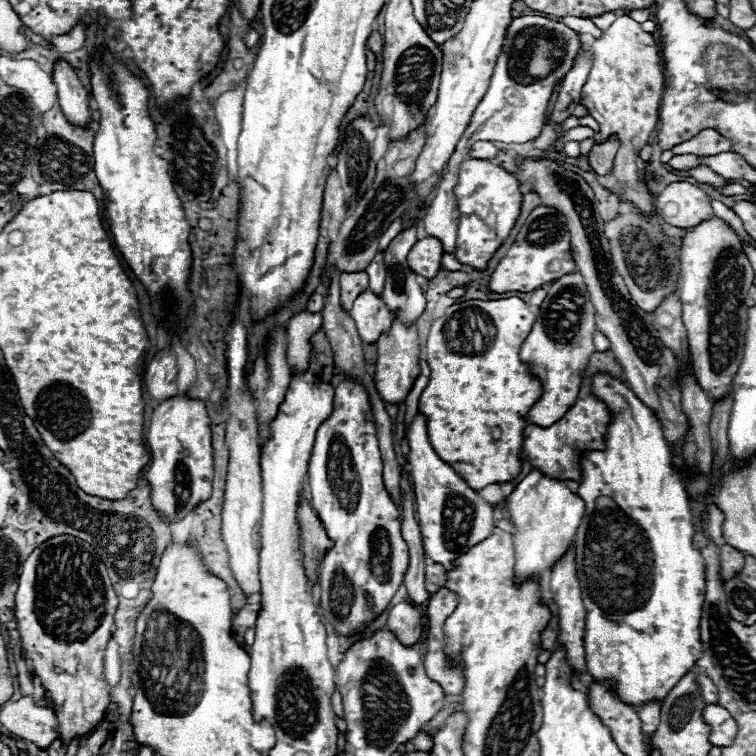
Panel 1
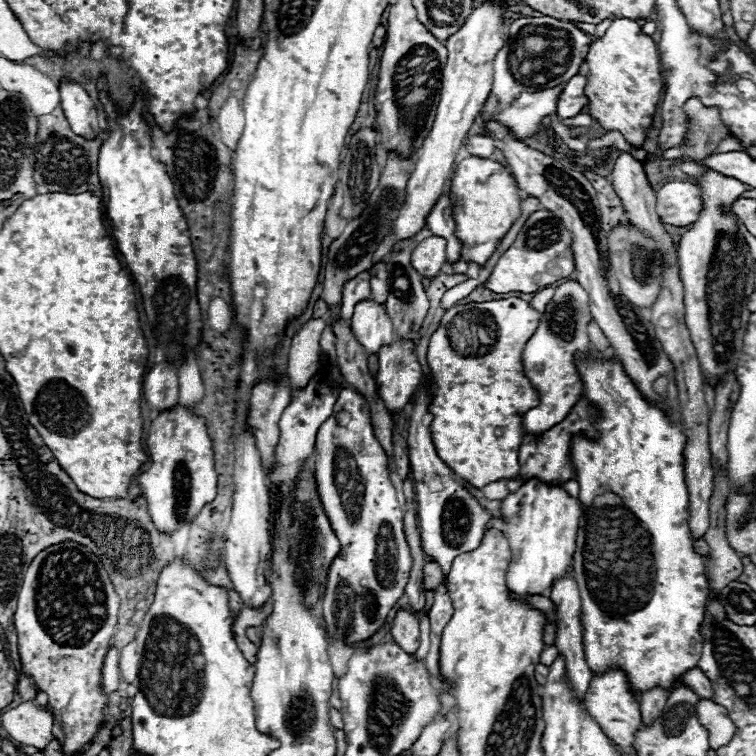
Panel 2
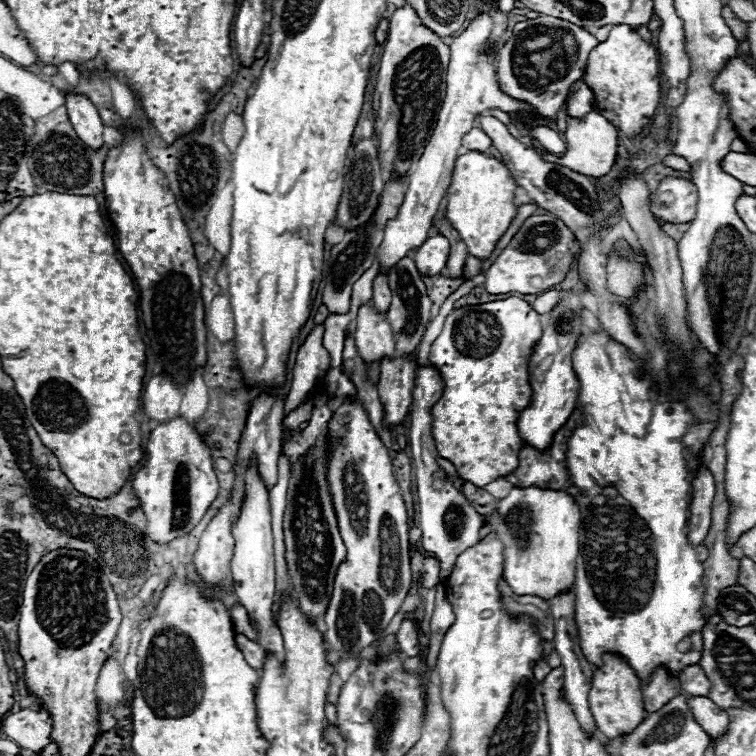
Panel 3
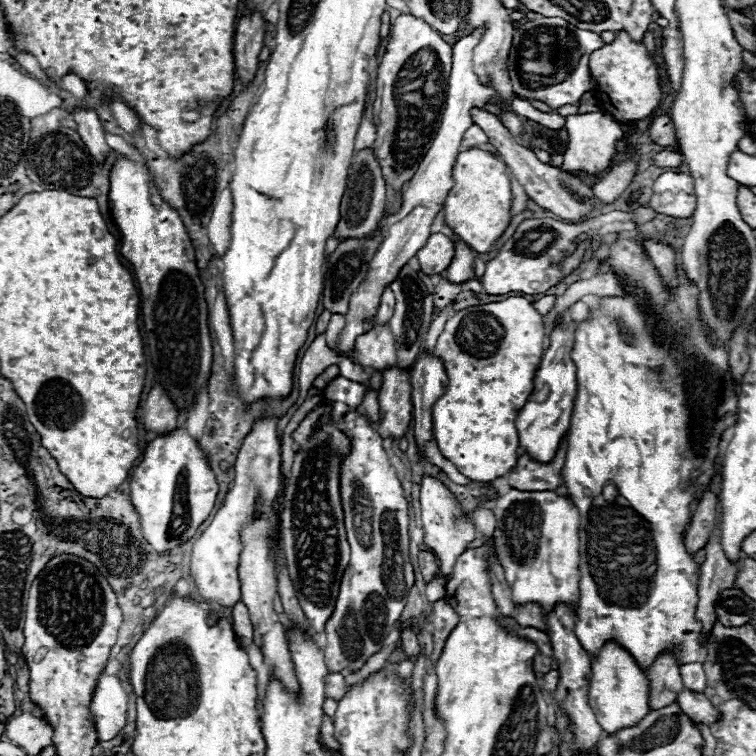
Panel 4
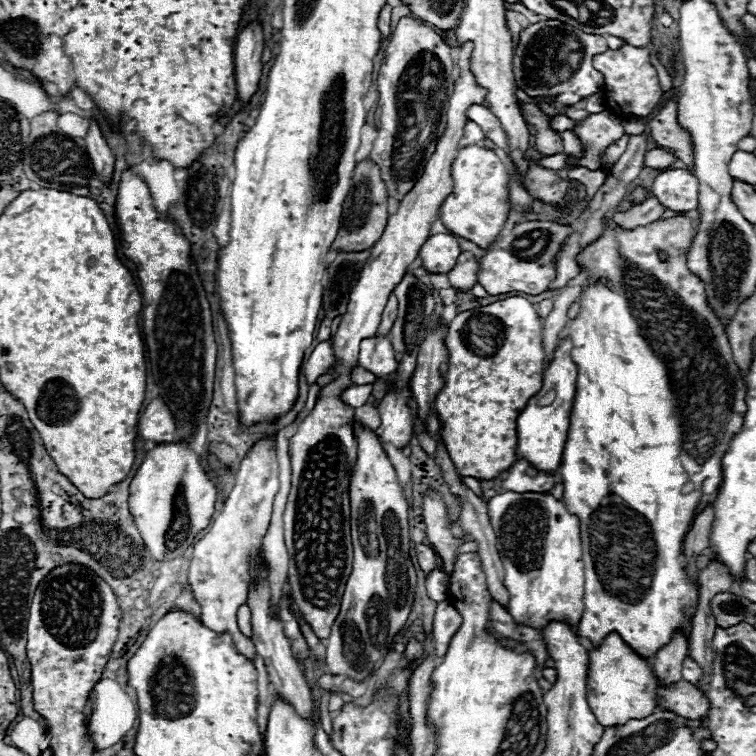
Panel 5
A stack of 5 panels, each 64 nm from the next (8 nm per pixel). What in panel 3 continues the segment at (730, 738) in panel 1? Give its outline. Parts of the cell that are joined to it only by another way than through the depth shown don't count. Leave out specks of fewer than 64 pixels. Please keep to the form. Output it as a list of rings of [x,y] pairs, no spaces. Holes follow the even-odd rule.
[[[692,696],[692,698],[688,698],[688,706],[692,708],[694,720],[710,734],[712,740],[718,740],[718,736],[726,732],[728,714],[722,708],[718,708],[710,698]]]

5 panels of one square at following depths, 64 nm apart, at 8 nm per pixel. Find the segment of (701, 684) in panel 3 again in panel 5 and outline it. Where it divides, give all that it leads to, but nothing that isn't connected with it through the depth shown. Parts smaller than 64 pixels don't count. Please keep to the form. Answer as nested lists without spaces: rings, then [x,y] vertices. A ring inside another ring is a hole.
[[[686,658],[682,664],[682,678],[692,684],[698,684],[698,680],[702,678],[702,668],[692,658]]]

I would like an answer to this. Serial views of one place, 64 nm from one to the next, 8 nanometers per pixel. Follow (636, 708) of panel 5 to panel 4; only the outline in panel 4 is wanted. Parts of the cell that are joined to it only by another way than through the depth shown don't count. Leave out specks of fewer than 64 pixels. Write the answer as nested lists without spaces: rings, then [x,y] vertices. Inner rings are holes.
[[[610,640],[602,646],[598,656],[592,658],[592,680],[590,680],[590,708],[596,714],[598,724],[604,732],[614,734],[620,728],[640,722],[650,714],[650,680],[646,672],[638,666],[632,654],[618,642]]]

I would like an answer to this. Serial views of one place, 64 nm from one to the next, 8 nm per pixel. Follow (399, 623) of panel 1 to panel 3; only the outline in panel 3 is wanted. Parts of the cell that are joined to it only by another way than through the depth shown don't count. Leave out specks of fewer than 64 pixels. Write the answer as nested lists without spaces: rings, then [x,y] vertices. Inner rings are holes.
[[[404,620],[398,634],[398,644],[400,644],[400,650],[408,656],[418,656],[420,652],[420,646],[418,646],[418,628],[412,620]]]

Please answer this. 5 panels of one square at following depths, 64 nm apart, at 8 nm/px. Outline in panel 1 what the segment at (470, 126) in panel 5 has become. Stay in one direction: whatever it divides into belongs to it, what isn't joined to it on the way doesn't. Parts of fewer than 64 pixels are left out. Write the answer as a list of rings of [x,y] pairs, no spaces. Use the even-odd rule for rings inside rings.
[[[478,140],[478,142],[474,142],[472,148],[470,148],[470,152],[468,152],[470,158],[482,158],[482,160],[490,160],[496,154],[498,154],[498,148],[490,140]]]

